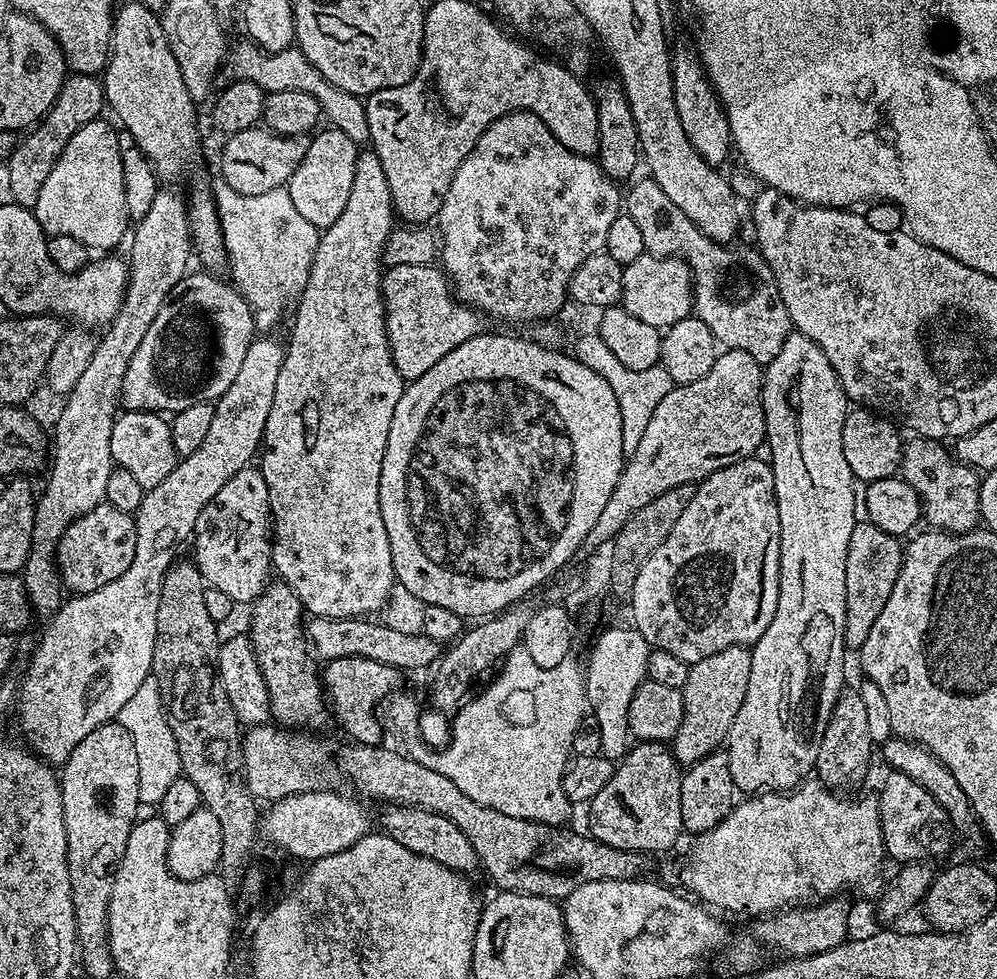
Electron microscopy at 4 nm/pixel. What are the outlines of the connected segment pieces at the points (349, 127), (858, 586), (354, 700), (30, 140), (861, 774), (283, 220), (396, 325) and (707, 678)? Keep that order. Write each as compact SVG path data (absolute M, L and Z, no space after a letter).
M244 42L236 52L236 68L240 71L237 72L239 79L254 82L266 94L282 90L302 90L302 94L310 94L320 103L323 119L328 119L327 123L331 127L342 130L342 134L349 136L357 146L369 143L364 100L331 84L299 48L293 46L277 52L265 52L251 43Z
M858 522L850 534L850 550L846 550L846 626L844 627L844 646L848 650L858 650L870 638L870 629L882 614L882 606L898 582L902 570L904 548L895 536L878 530L878 526Z
M351 656L327 661L322 668L322 683L330 701L330 708L336 711L336 720L344 727L345 737L358 744L379 745L380 720L376 717L376 707L387 701L397 691L400 684L401 669L391 668L389 664L374 662L370 658Z
M72 74L65 79L51 110L35 127L25 131L17 139L15 148L8 156L6 169L10 174L13 204L35 209L38 194L42 194L42 186L46 186L46 178L50 178L50 170L54 170L62 150L66 150L66 142L70 142L70 138L74 138L74 134L78 134L78 130L86 126L86 122L97 119L103 113L100 111L105 111L105 108L104 86L96 76Z
M845 690L840 693L838 702L826 724L826 734L822 734L822 746L818 746L815 775L821 784L833 790L856 788L868 776L868 767L874 760L874 745L870 738L866 702L858 690Z
M220 182L215 185L214 195L222 226L226 268L232 271L231 283L252 308L257 329L272 328L283 318L288 303L290 308L304 291L310 266L314 262L314 250L318 250L320 232L310 222L306 222L298 210L294 210L294 202L290 199L287 187L269 190L267 194L238 194L238 190L230 190L230 186Z
M394 266L383 273L380 289L384 295L384 317L392 361L406 382L422 378L434 362L446 358L450 350L470 338L481 335L481 313L454 298L450 281L439 267Z
M735 644L726 650L718 650L718 654L710 654L710 658L702 658L702 662L689 667L686 686L682 689L682 724L678 726L678 734L670 741L670 751L677 764L696 764L727 741L734 726L734 718L738 718L738 710L742 710L742 702L746 698L751 665L751 647Z

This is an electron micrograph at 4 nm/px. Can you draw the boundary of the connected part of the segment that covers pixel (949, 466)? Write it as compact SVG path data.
M912 438L912 441L903 445L903 459L899 465L899 475L918 494L922 505L922 516L925 521L929 520L933 529L941 532L970 532L981 523L980 518L980 481L981 473L968 464L961 464L951 451L948 452L943 443L938 440L925 440Z

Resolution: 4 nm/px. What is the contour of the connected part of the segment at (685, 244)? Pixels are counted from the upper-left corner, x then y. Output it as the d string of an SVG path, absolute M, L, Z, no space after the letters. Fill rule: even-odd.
M650 178L643 179L626 192L626 215L634 218L638 231L642 233L644 250L653 256L678 256L688 263L694 281L694 315L710 326L717 345L725 349L742 350L760 365L766 366L782 350L789 332L793 331L786 302L782 302L782 294L770 266L759 254L735 256L731 247L706 238L706 234L702 234L702 230L698 230L698 226L694 226L694 222L690 222L690 218L686 218L686 214L682 214L682 210L678 210L670 198L666 198L658 182Z

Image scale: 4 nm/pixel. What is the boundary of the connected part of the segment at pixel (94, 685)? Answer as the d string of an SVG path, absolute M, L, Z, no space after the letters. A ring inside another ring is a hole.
M255 337L246 350L245 360L238 370L230 390L215 401L214 419L202 446L194 454L183 457L158 486L147 489L142 498L142 506L134 513L136 521L136 541L134 542L134 562L126 574L118 574L114 582L93 592L72 594L61 603L58 611L51 613L48 629L40 636L32 661L24 672L24 681L18 684L18 699L14 704L14 716L20 719L20 728L27 747L42 760L53 766L62 766L70 758L74 746L98 726L115 721L122 706L134 698L138 686L152 675L154 662L154 638L158 634L158 602L162 594L164 573L177 559L176 547L180 540L193 535L198 522L198 514L226 486L234 474L249 467L257 459L264 442L266 418L270 418L270 406L274 402L274 389L278 387L278 375L284 361L283 343L272 338Z

